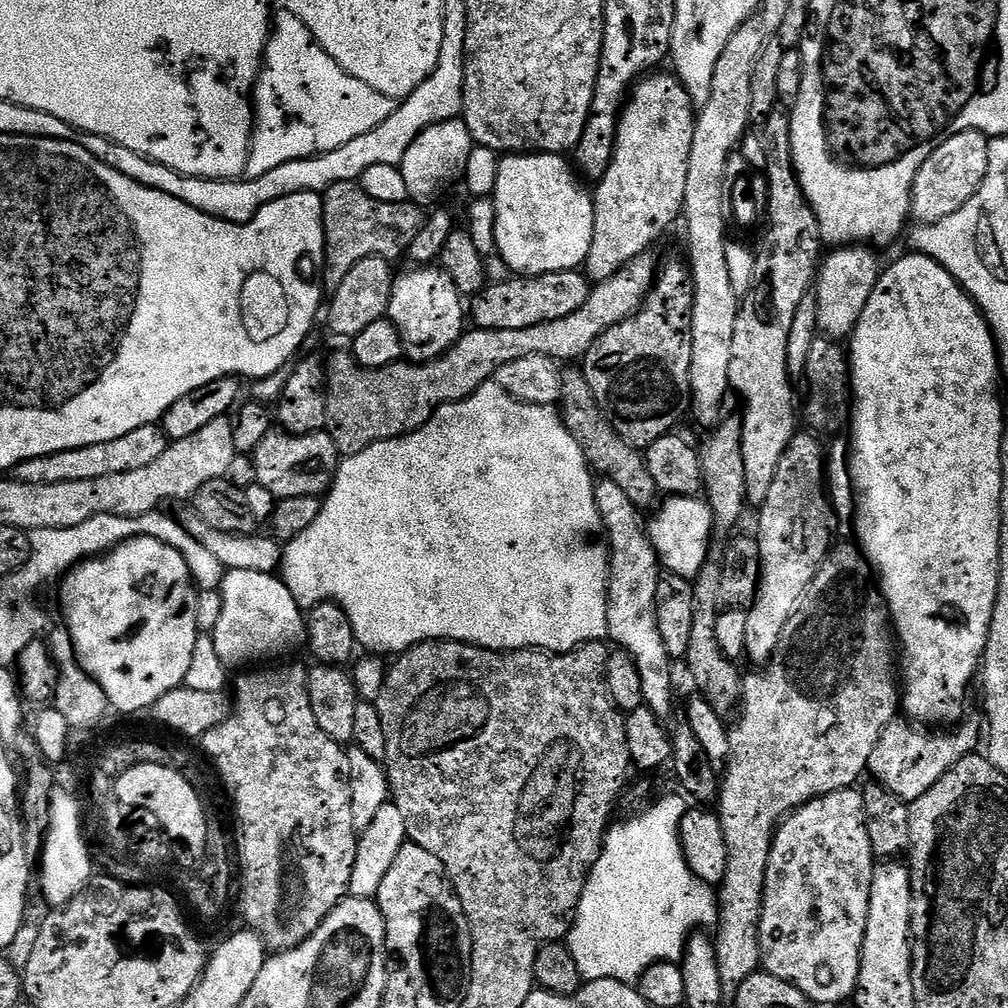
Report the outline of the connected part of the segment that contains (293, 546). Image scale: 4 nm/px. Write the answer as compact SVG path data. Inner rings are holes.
M494 382L484 384L472 396L465 400L459 400L453 404L444 404L430 417L427 424L423 424L416 432L407 432L405 436L399 436L386 442L378 442L366 450L362 450L353 456L344 456L340 461L340 469L336 471L336 481L330 491L323 497L318 518L310 530L302 530L296 540L287 541L282 552L282 579L284 585L292 591L297 605L301 609L311 610L317 604L329 602L342 606L350 618L350 622L356 631L356 643L361 649L369 653L392 652L391 654L403 654L415 644L421 644L427 640L459 640L461 644L477 644L479 648L492 648L495 652L517 652L520 648L539 648L541 652L572 652L575 648L583 648L584 645L595 640L604 640L608 634L608 565L610 563L610 549L602 539L602 525L598 506L596 505L596 484L594 473L588 466L588 460L582 454L578 442L570 434L570 430L564 425L563 415L555 407L538 406L537 404L524 404L521 400L515 400L507 396Z

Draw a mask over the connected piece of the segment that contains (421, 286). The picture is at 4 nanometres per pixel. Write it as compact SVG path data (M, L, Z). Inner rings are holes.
M412 266L409 269L393 279L387 319L400 331L405 357L413 364L425 364L446 355L464 335L466 300L443 268Z

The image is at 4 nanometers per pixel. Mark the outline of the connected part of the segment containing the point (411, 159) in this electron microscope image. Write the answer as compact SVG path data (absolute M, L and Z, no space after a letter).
M462 118L432 124L411 143L403 162L398 165L411 203L432 206L450 184L459 181L464 174L467 159L476 147L475 140Z

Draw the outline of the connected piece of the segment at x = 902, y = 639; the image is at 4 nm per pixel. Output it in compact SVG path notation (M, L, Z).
M911 254L912 256L904 256L901 260L896 260L892 265L885 267L881 271L874 286L874 292L870 295L870 300L866 303L866 310L862 312L861 320L858 321L855 330L850 337L850 371L852 373L852 398L854 401L854 411L850 417L850 474L852 475L852 489L856 492L856 514L854 517L854 525L856 524L856 532L860 535L858 539L859 547L864 553L864 557L868 559L872 565L875 575L878 577L878 587L884 594L884 600L888 603L888 612L892 617L892 626L894 629L895 639L898 641L899 647L902 649L902 656L908 659L908 669L902 672L902 708L913 721L927 722L932 726L948 726L951 720L959 721L960 715L964 712L964 695L968 692L968 687L972 684L972 679L977 679L978 673L982 668L984 651L988 645L988 635L990 634L990 622L994 614L994 606L996 605L996 595L998 594L998 586L1000 585L1000 495L1002 494L1002 482L1006 478L1006 473L1002 470L1002 442L1006 438L1004 432L1004 404L1000 401L1000 371L1002 365L998 355L998 345L995 336L992 335L992 327L988 324L987 318L981 314L980 307L975 304L972 299L964 293L964 288L957 282L950 273L944 269L941 264L934 262L929 256L919 254Z

